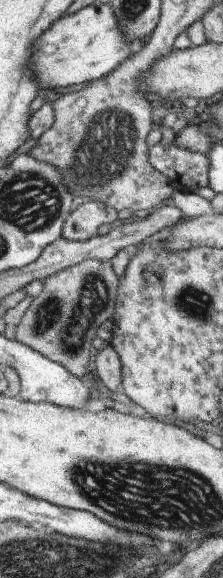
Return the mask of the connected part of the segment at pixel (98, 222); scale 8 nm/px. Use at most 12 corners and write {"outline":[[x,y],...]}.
{"outline":[[97,201],[78,202],[62,236],[91,240],[115,223],[113,210]]}

